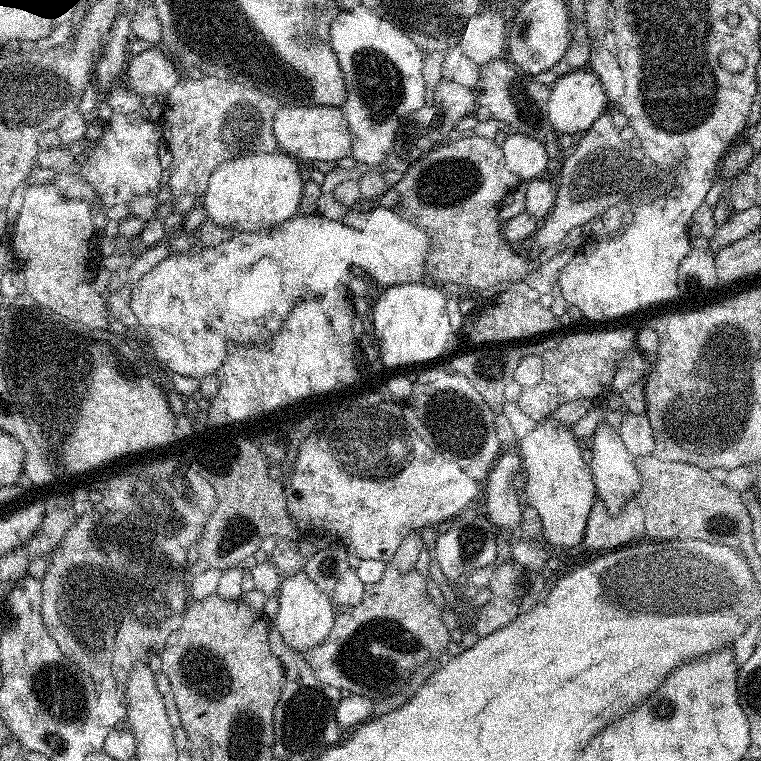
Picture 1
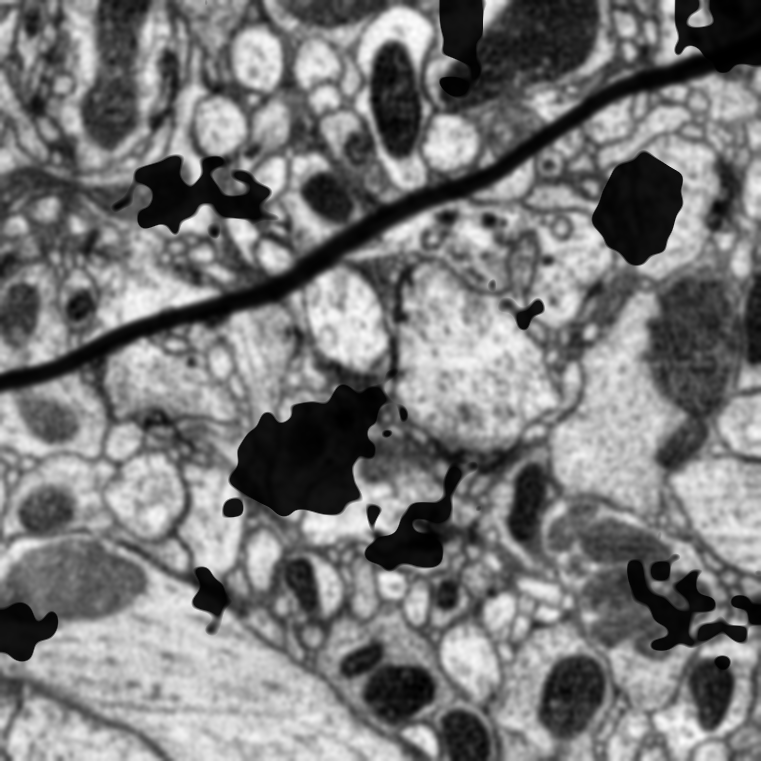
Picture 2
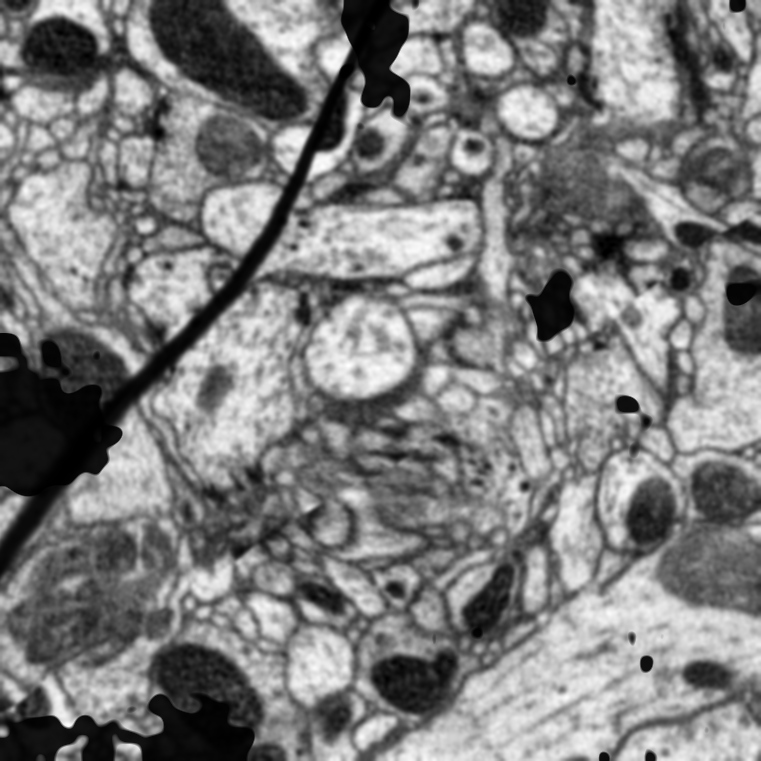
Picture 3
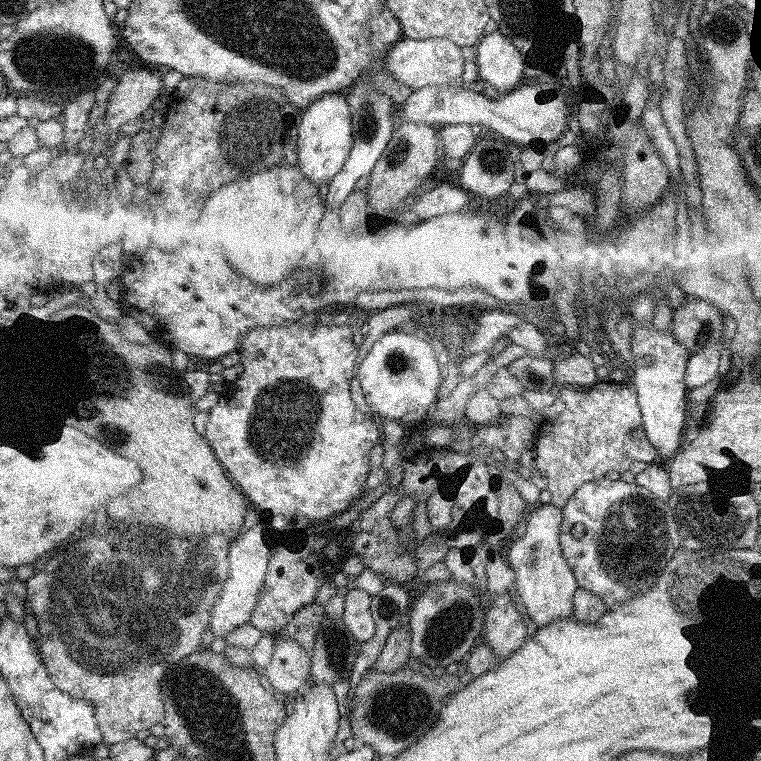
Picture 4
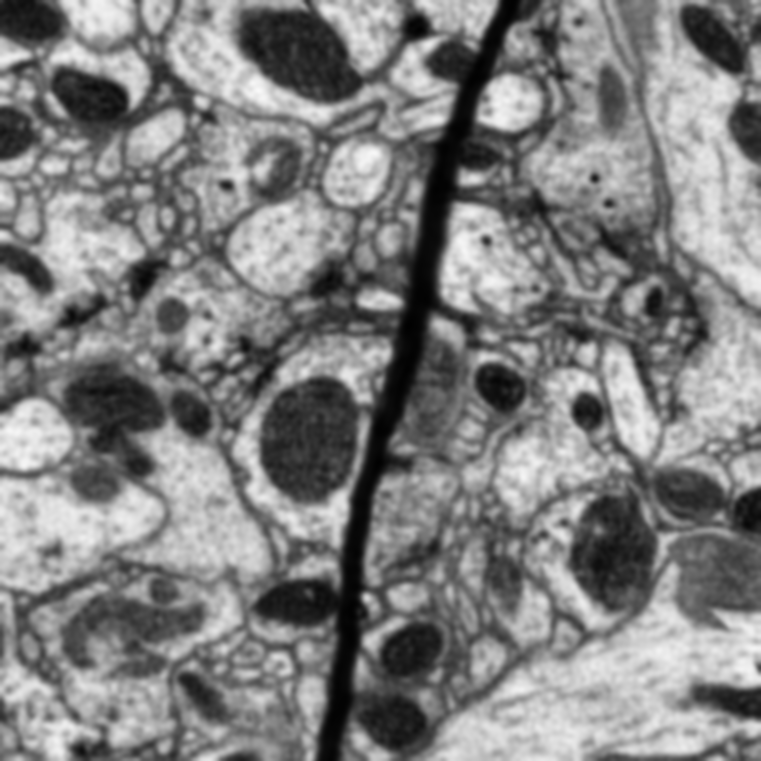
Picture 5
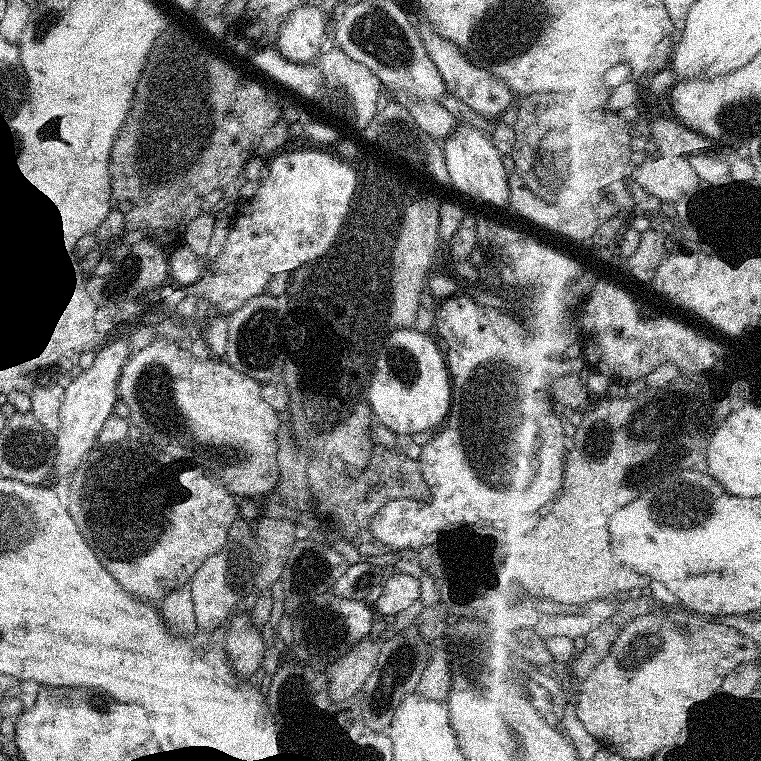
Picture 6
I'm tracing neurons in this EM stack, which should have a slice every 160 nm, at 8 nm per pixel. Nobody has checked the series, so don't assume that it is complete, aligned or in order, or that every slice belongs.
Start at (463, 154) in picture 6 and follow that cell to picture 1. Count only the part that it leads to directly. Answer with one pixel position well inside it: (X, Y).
(309, 134)

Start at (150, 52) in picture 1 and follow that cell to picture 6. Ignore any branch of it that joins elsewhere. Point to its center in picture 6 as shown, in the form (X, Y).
(663, 175)

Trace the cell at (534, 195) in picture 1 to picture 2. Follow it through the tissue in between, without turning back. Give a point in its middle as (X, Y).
(242, 233)

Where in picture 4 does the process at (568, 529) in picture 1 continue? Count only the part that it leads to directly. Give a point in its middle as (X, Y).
(546, 583)

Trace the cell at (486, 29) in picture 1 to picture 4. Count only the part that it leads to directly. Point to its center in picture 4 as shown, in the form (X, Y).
(416, 64)

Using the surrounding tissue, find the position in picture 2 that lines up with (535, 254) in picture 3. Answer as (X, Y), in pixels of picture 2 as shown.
(203, 288)

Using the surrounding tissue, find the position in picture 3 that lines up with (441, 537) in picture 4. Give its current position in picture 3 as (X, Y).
(470, 532)

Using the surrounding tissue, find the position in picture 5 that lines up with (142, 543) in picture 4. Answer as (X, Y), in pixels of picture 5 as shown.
(152, 570)

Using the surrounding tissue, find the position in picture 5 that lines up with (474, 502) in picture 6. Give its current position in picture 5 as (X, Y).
(333, 532)

